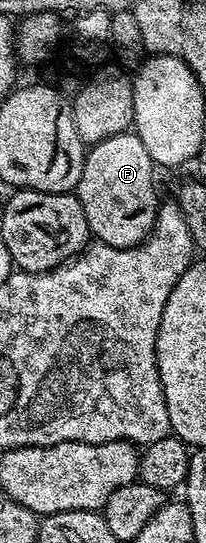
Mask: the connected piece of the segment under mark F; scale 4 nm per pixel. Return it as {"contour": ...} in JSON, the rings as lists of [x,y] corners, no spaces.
{"contour":[[[137,132],[112,135],[97,145],[89,146],[76,196],[84,207],[91,234],[101,244],[133,249],[149,237],[158,219],[160,204],[158,189],[154,186],[154,172],[154,160],[148,155]]]}

